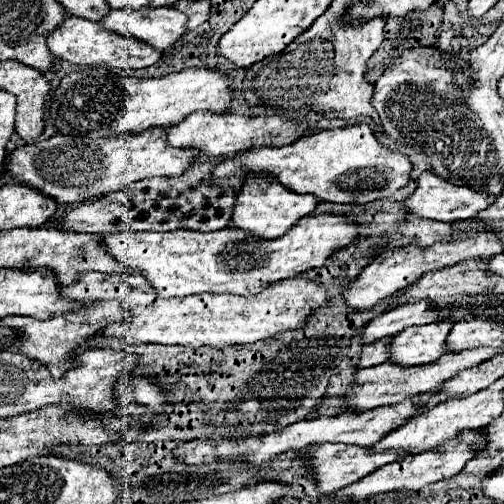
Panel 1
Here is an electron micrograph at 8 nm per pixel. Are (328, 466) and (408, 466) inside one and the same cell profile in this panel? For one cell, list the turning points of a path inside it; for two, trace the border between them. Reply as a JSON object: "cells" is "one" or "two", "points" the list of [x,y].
{"cells":"two","points":[[332,496],[341,489],[363,480],[363,477],[366,477],[369,473],[374,473],[377,469],[409,455]]}

